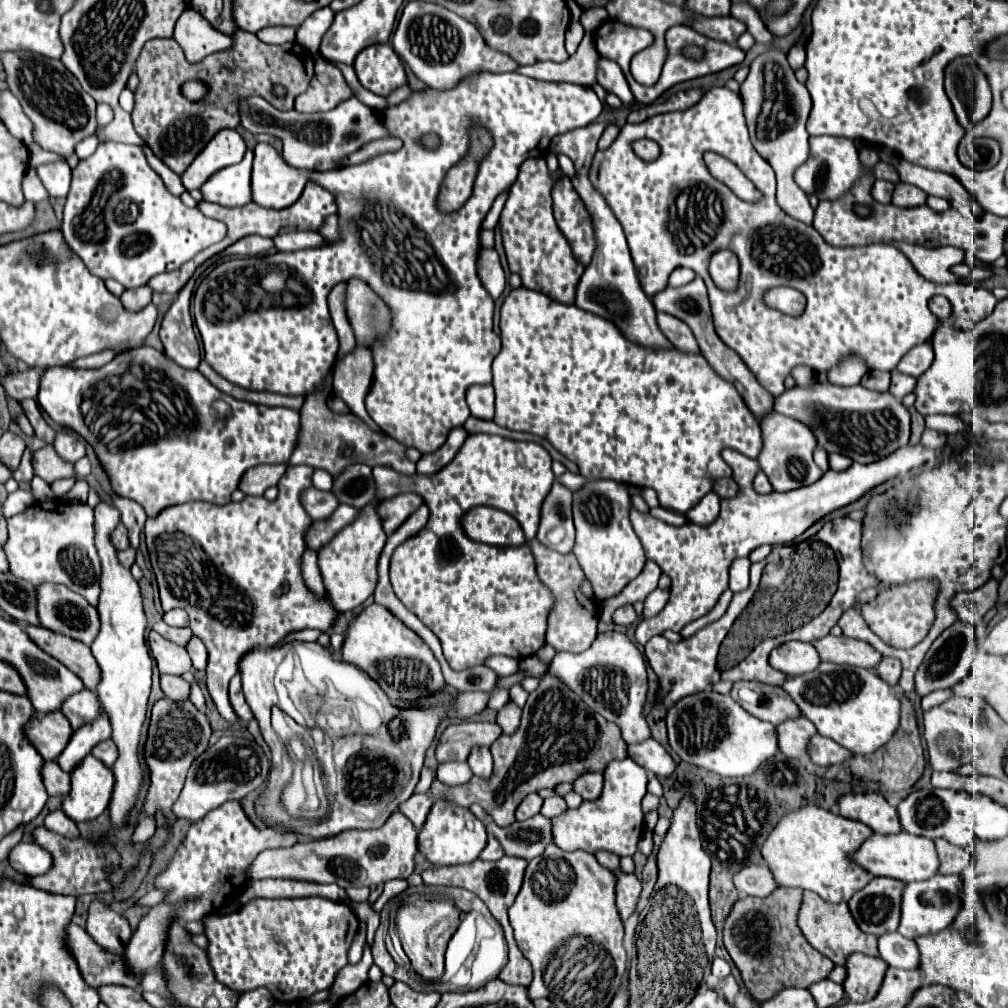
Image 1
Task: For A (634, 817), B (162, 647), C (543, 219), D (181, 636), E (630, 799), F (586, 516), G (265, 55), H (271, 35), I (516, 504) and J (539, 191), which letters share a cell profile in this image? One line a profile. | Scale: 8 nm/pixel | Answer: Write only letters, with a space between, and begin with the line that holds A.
A E
B
C J
D
F
G
H
I

